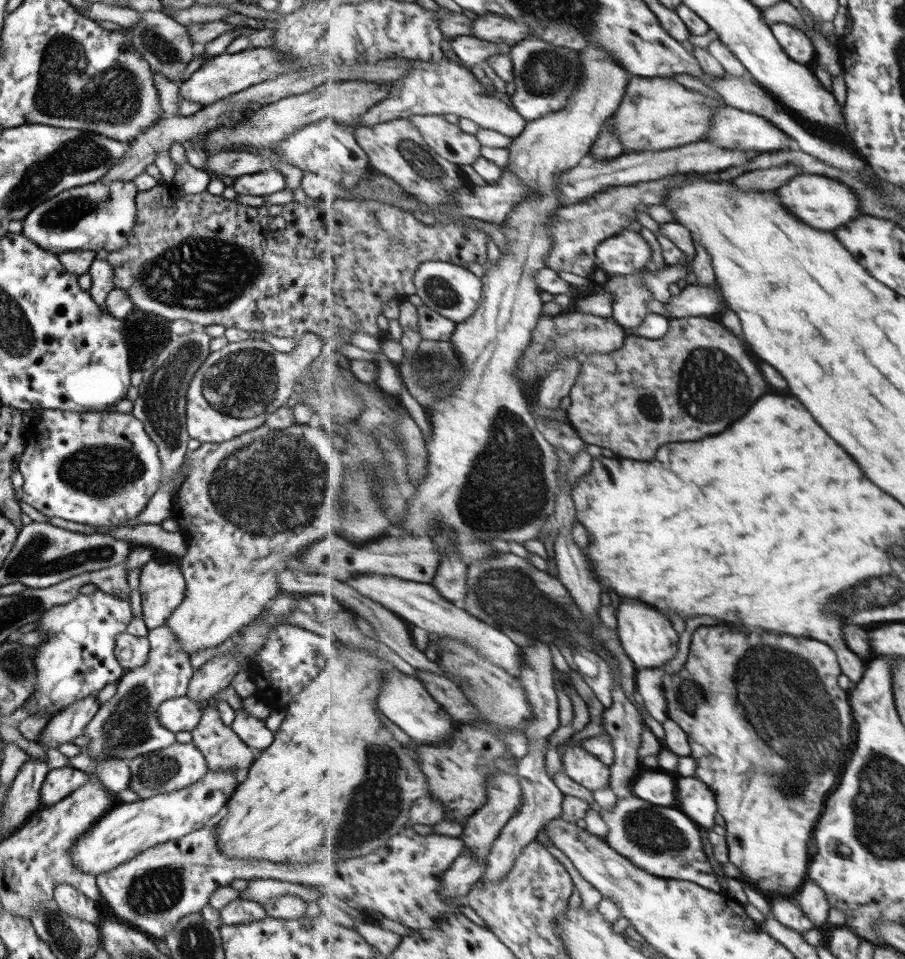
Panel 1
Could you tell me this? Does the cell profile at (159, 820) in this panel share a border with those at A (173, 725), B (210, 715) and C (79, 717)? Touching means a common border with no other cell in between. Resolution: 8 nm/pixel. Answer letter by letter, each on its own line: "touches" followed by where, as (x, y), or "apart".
A: apart
B: touches (225, 769)
C: apart

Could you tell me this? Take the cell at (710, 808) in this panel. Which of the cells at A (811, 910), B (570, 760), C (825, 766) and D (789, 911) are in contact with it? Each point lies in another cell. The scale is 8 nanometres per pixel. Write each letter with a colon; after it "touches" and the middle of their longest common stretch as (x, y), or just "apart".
A: apart
B: apart
C: touches (710, 789)
D: apart

